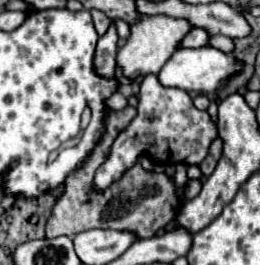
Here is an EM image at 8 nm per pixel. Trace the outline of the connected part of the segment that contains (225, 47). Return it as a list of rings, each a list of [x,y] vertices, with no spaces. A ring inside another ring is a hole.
[[[223,35],[210,36],[208,46],[213,46],[225,53],[231,53],[234,49],[233,40]]]

